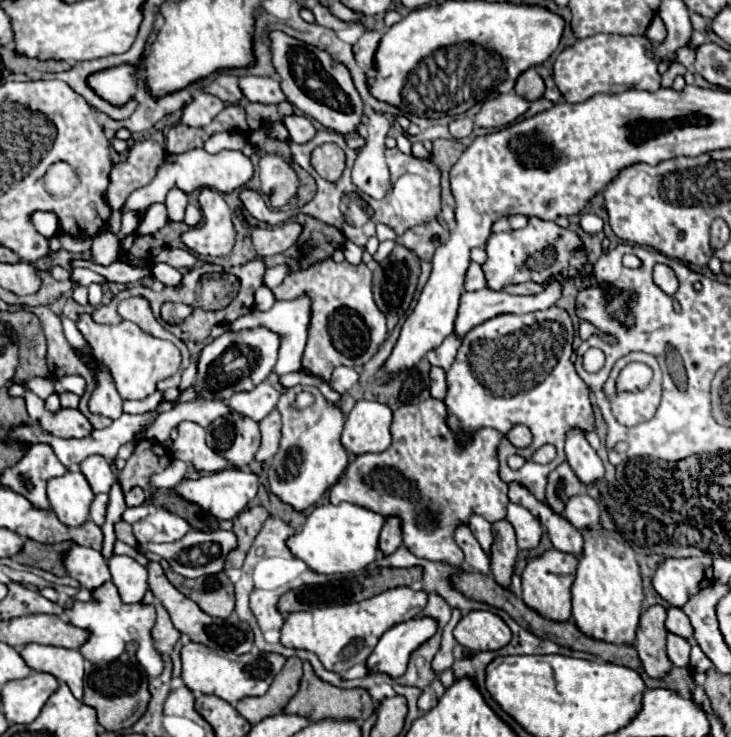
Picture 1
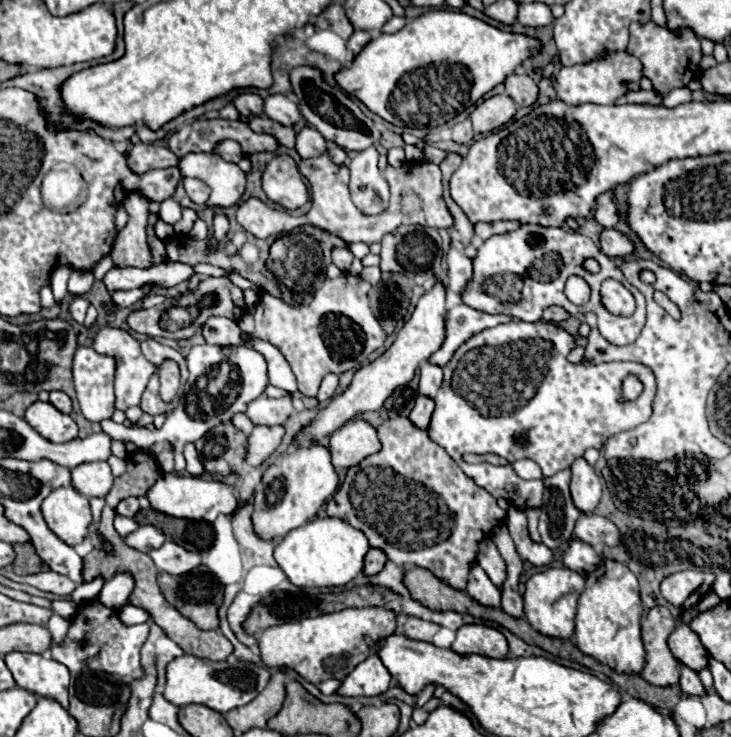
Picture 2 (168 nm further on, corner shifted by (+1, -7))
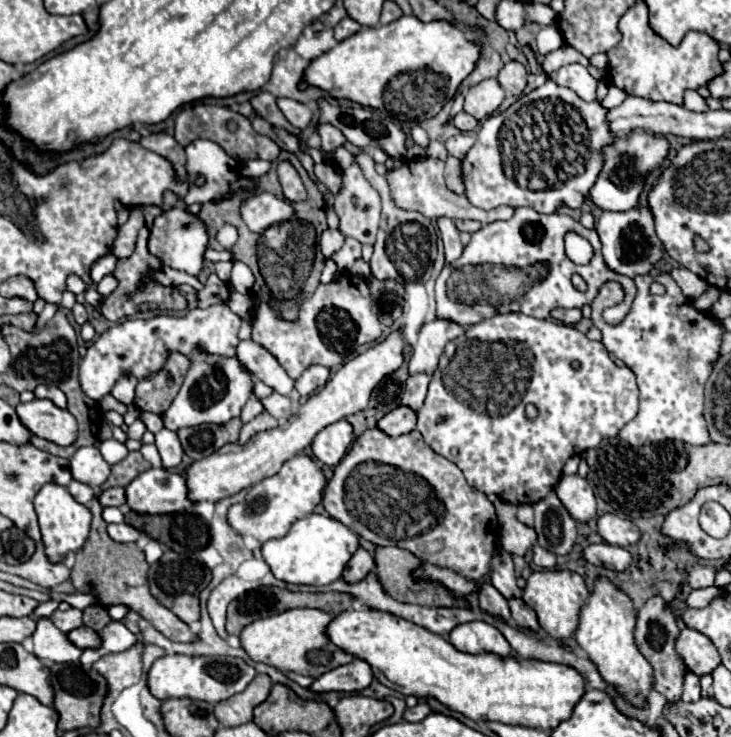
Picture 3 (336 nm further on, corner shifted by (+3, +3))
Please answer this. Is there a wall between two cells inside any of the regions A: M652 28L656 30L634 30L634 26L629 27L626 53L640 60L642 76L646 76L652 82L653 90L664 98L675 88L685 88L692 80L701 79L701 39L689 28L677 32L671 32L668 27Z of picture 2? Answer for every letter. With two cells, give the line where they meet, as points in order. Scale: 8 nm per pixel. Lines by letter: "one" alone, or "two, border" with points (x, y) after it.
A: one

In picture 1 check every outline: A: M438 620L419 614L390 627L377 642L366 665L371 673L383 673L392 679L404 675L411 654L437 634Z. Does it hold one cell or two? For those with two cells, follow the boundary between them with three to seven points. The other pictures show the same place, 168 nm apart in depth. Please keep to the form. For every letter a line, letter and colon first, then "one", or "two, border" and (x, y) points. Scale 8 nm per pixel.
A: one

